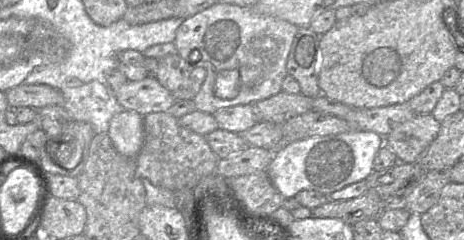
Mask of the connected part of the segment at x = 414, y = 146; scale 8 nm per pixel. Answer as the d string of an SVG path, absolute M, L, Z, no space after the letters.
M416 114L385 136L385 145L396 154L399 162L417 162L437 137L440 127L432 114Z

